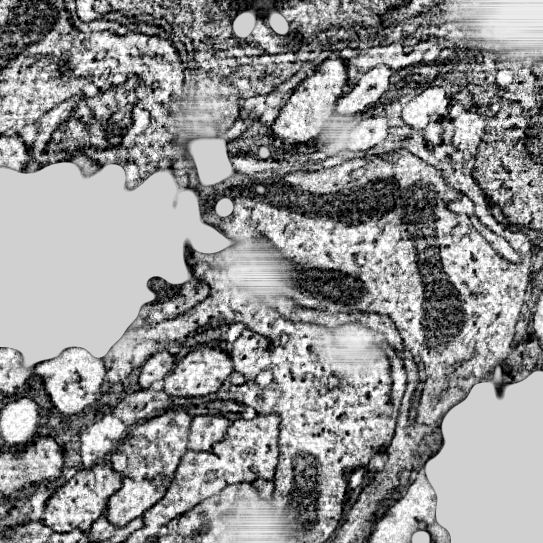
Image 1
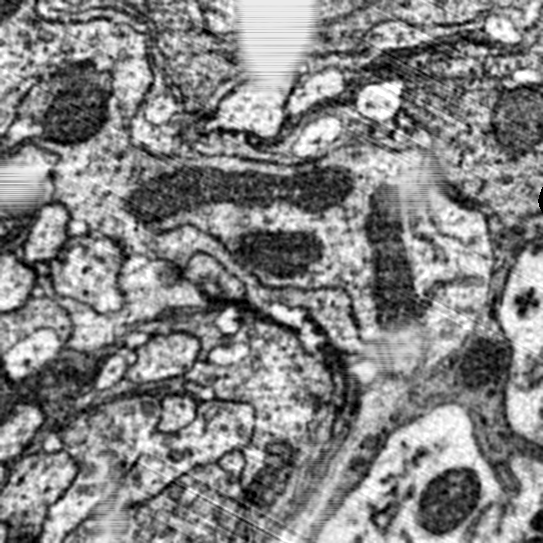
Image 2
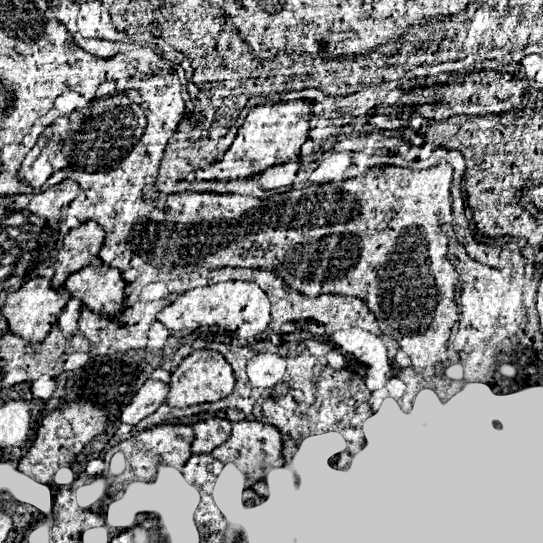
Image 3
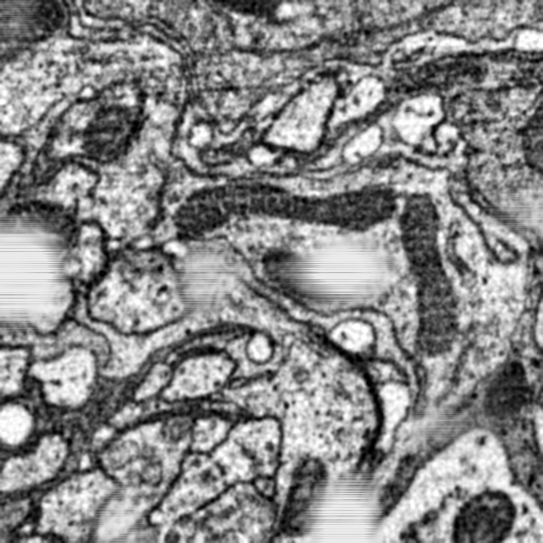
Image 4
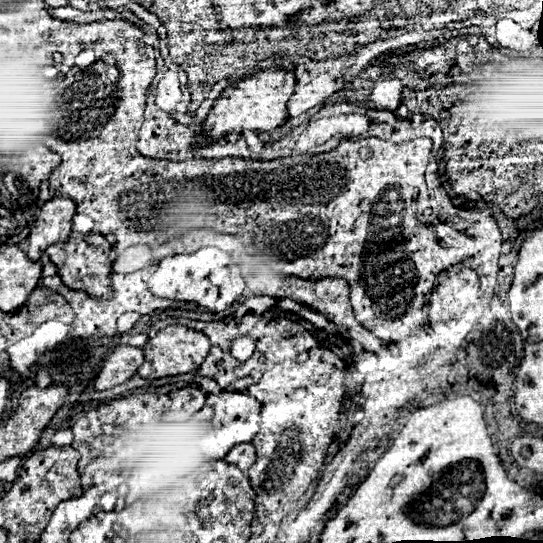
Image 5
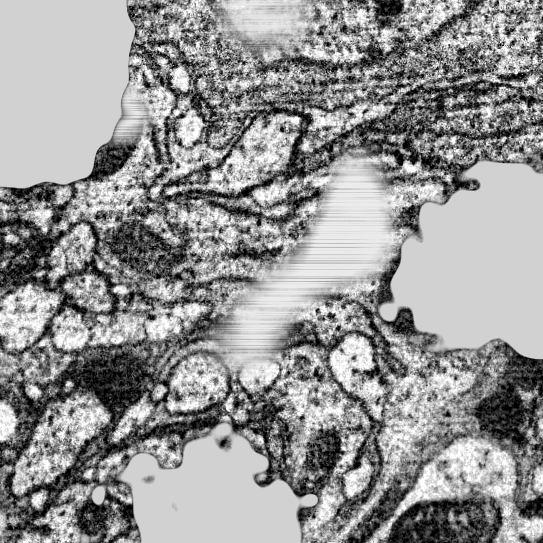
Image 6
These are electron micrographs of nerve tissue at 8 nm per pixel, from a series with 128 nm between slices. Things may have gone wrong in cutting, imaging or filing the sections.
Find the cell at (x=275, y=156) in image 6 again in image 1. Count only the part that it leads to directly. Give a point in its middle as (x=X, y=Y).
(x=308, y=113)

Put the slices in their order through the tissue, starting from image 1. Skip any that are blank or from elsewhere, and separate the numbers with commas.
1, 4, 2, 5, 3, 6

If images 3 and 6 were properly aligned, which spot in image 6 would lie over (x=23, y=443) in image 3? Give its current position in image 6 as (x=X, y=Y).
(x=18, y=444)

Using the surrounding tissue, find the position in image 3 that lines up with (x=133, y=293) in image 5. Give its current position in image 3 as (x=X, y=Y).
(x=160, y=321)

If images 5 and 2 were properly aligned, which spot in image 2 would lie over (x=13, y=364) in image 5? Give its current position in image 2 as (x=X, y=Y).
(x=3, y=371)

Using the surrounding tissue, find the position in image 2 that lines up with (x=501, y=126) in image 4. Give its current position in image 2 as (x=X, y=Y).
(x=468, y=104)

